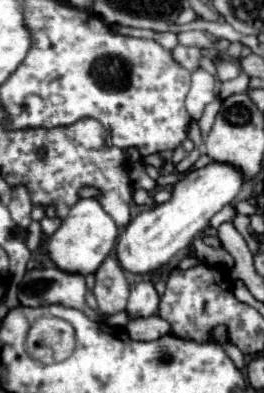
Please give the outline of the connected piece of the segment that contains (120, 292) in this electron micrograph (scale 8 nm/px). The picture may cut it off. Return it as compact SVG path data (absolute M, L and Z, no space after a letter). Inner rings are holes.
M109 256L97 270L97 282L93 294L103 314L115 314L127 308L129 282L125 278L125 270L117 264L115 258Z

